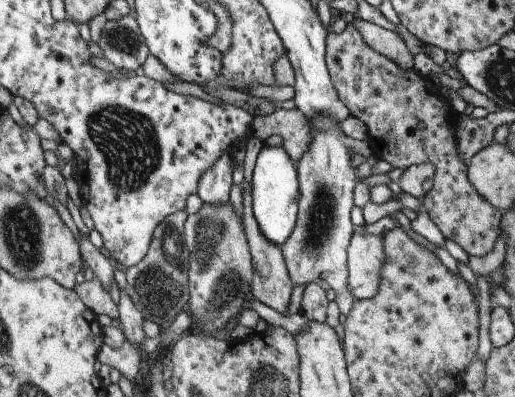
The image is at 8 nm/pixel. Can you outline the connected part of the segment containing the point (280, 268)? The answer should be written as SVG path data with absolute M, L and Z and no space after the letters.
M249 186L243 193L243 215L244 229L246 229L246 239L248 239L248 247L250 247L250 255L252 255L252 271L254 271L254 279L252 279L251 291L253 298L264 303L268 307L274 308L278 313L286 315L288 313L288 303L292 297L292 281L286 267L285 257L281 246L270 243L270 239L266 239L260 229L258 229L258 221L254 217L254 209L252 209L252 193Z

